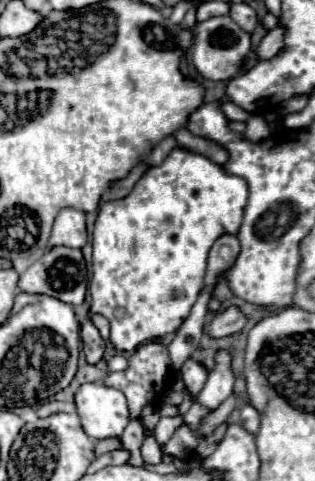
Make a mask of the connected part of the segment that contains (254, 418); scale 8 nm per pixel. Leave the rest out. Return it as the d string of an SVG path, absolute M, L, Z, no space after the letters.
M245 405L239 415L241 415L241 417L239 417L239 425L241 425L245 431L249 431L251 435L255 435L255 433L259 431L259 413L257 413L251 405Z

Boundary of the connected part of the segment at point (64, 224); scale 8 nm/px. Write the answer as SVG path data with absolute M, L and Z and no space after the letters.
M63 209L53 225L51 239L47 243L49 251L51 247L65 245L65 247L85 247L87 243L87 225L85 225L85 215L75 209Z

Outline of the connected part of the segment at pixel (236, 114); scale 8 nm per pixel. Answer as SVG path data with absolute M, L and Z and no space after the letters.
M225 101L223 103L223 113L225 113L225 117L229 121L247 121L247 117L249 117L247 111L243 111L239 105L235 105L231 101Z

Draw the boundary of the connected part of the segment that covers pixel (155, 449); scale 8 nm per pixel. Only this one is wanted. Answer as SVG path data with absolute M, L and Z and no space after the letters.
M145 437L141 445L141 457L145 465L157 465L161 463L161 449L155 441L155 437Z

